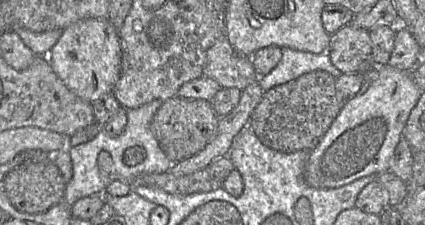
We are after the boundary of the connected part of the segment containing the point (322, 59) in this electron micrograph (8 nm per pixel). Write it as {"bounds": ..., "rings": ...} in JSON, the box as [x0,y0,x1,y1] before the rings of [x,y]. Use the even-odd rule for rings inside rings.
{"bounds":[258,47,343,89],"rings":[[[288,47],[282,48],[282,58],[277,66],[258,80],[261,89],[269,89],[298,78],[299,76],[316,70],[324,70],[335,78],[343,74],[330,60],[327,52],[315,54],[298,51]]]}

